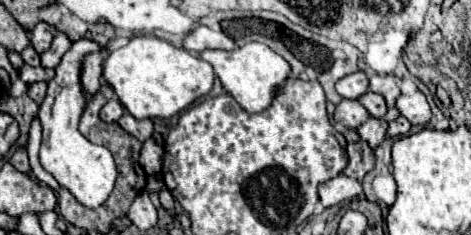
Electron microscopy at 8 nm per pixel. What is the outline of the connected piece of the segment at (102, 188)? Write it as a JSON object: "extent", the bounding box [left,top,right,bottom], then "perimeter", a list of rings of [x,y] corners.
{"extent":[40,40,118,208],"perimeter":[[[76,40],[66,54],[62,56],[62,62],[56,66],[56,76],[48,82],[48,92],[44,102],[40,104],[40,124],[42,124],[42,146],[40,146],[40,164],[46,172],[50,172],[58,184],[86,208],[98,208],[102,206],[112,188],[114,180],[118,176],[116,164],[112,160],[112,154],[108,148],[92,144],[86,140],[80,130],[78,122],[86,108],[86,96],[80,88],[80,62],[86,54],[98,52],[100,46],[94,40]]]}

